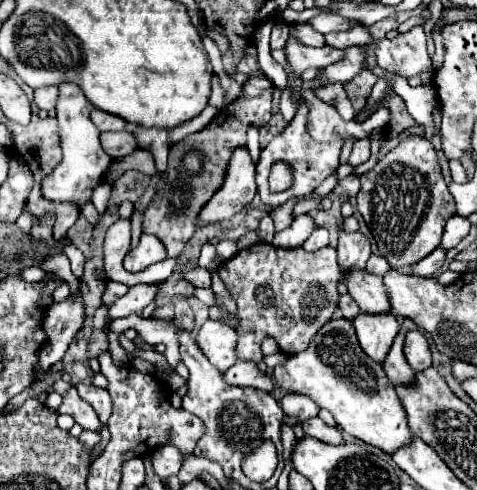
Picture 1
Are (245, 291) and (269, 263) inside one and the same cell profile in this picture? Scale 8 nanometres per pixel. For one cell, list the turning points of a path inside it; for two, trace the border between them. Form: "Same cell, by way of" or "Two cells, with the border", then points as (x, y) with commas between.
Same cell, by way of (252, 271)

